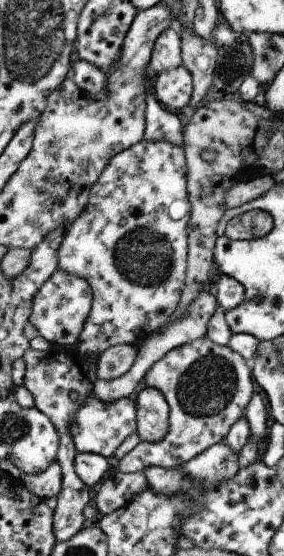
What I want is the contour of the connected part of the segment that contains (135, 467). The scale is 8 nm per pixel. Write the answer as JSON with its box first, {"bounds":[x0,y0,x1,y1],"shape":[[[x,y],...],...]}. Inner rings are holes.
{"bounds":[118,334,254,474],"shape":[[[206,334],[198,339],[193,339],[180,347],[171,349],[158,361],[155,361],[147,370],[144,379],[146,388],[160,391],[169,404],[169,428],[166,435],[157,442],[141,440],[138,447],[126,454],[120,460],[118,471],[125,474],[144,472],[146,468],[176,468],[182,462],[192,460],[200,452],[204,452],[211,445],[223,442],[228,430],[245,414],[246,404],[250,401],[254,387],[250,365],[245,359],[228,346],[221,346],[212,342]]]}

